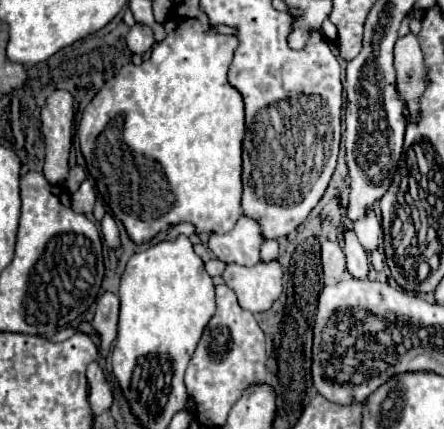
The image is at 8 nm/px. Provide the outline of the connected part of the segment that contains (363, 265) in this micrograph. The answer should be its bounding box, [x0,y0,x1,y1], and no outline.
[343,229,369,279]

